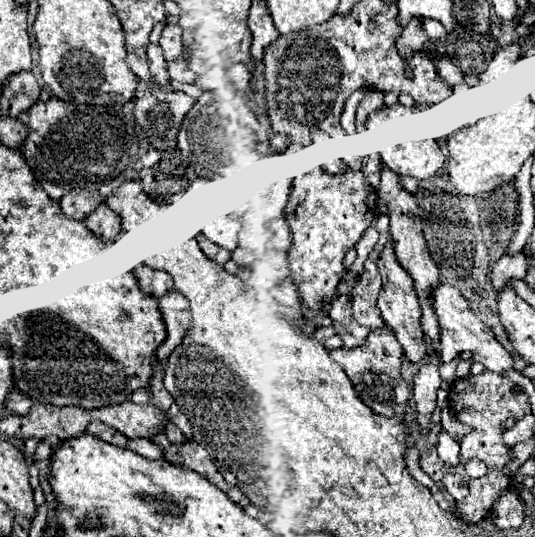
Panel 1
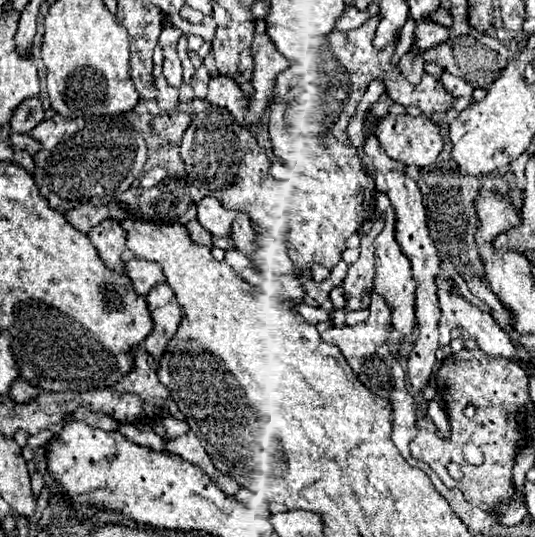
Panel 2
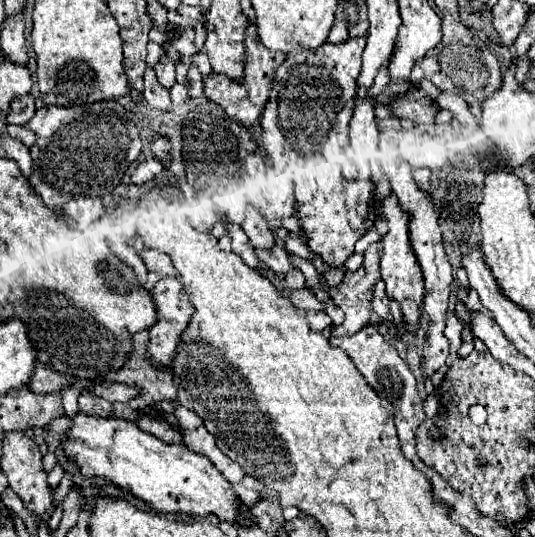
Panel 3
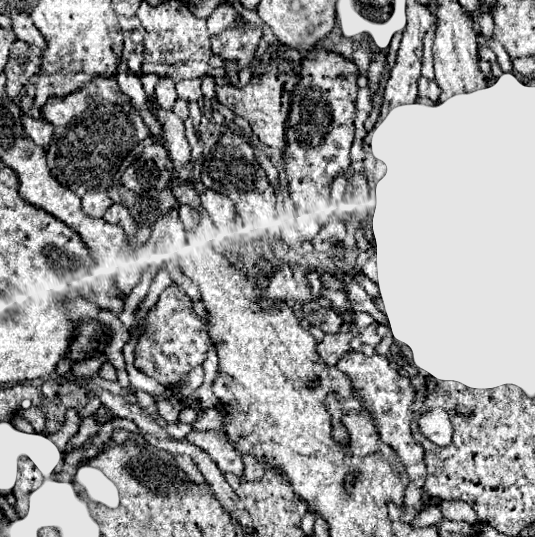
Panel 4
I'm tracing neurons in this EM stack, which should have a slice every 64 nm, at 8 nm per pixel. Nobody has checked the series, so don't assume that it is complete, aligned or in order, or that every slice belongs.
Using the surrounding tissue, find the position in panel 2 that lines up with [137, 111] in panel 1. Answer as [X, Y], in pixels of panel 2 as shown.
[142, 127]

